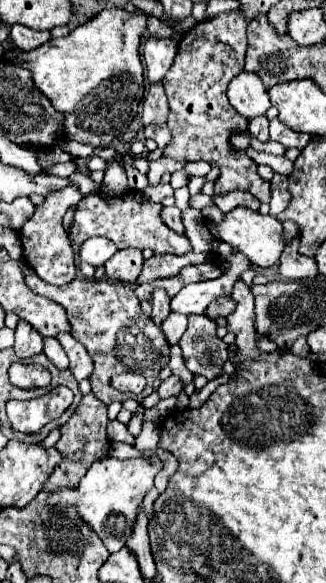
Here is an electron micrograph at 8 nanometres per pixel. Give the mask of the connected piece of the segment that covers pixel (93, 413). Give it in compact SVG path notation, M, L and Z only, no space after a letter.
M91 392L83 395L81 404L77 406L75 414L61 426L61 440L55 444L61 450L65 460L65 480L63 488L77 488L79 480L85 476L87 468L109 454L111 442L107 438L107 424L109 422L107 406L98 400Z

